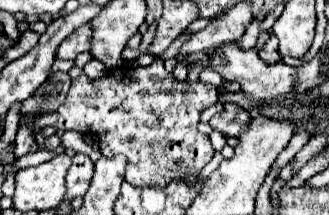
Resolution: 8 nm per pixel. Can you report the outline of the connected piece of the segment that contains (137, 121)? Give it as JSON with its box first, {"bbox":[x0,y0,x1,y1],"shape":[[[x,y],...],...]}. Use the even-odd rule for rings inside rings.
{"bbox":[29,62,219,188],"shape":[[[155,62],[147,68],[117,68],[113,74],[105,74],[97,80],[81,74],[71,80],[65,102],[47,114],[29,116],[33,134],[45,126],[57,130],[75,130],[81,134],[93,134],[101,152],[109,156],[127,156],[127,182],[133,186],[159,186],[165,188],[177,178],[197,176],[201,168],[215,154],[209,136],[197,130],[199,114],[215,104],[219,98],[213,84],[203,82],[179,82],[165,70],[163,62]]]}

